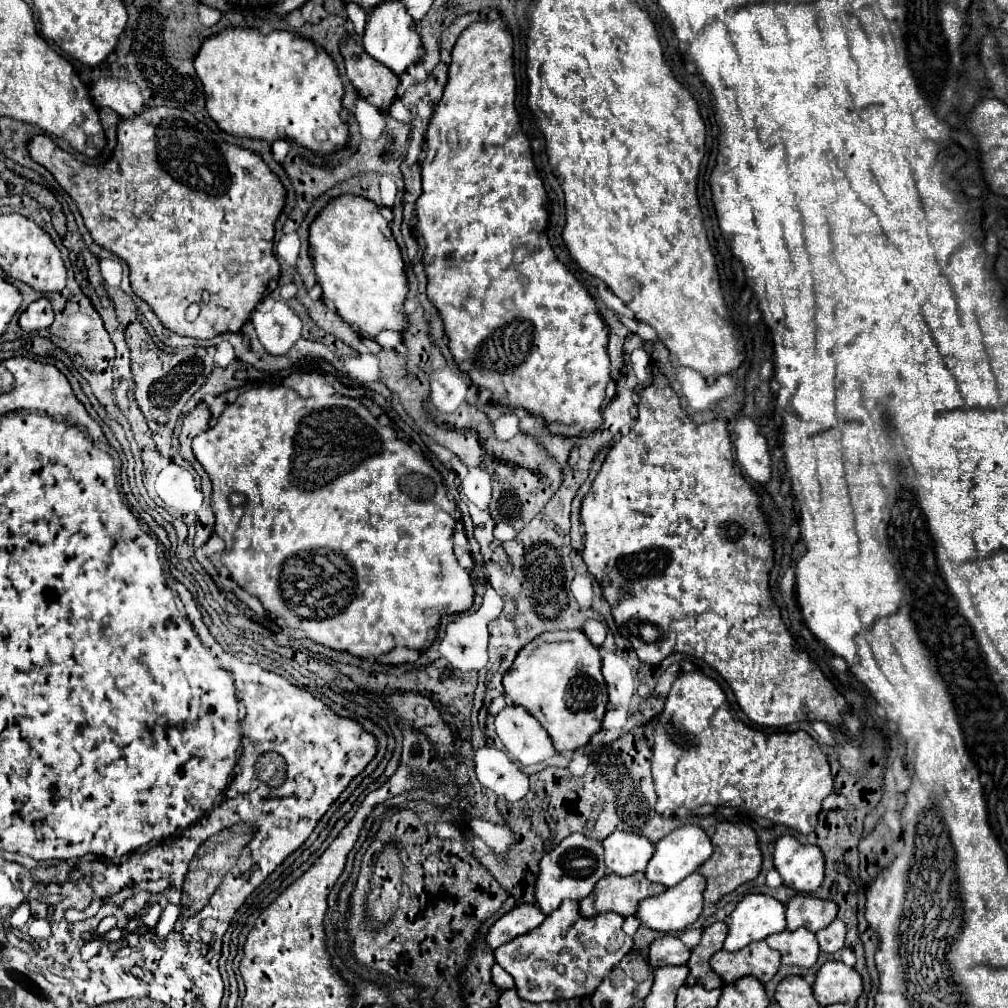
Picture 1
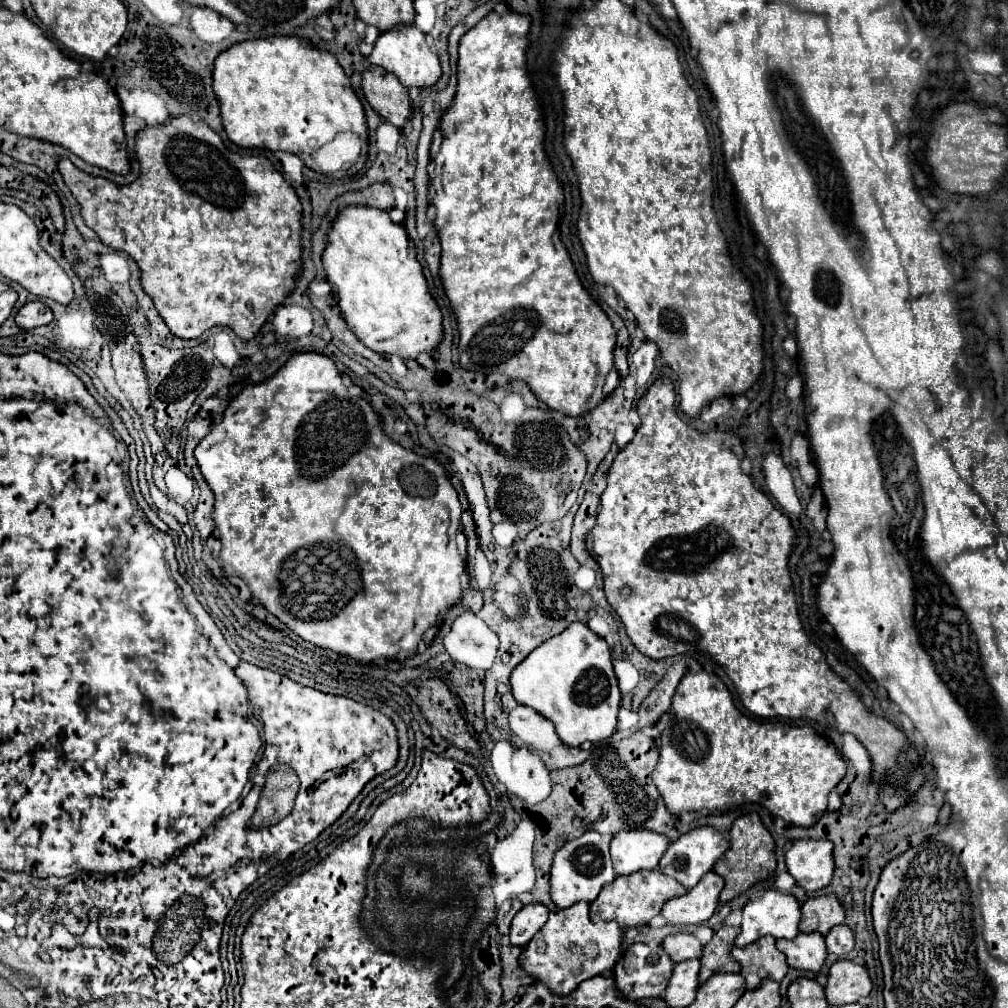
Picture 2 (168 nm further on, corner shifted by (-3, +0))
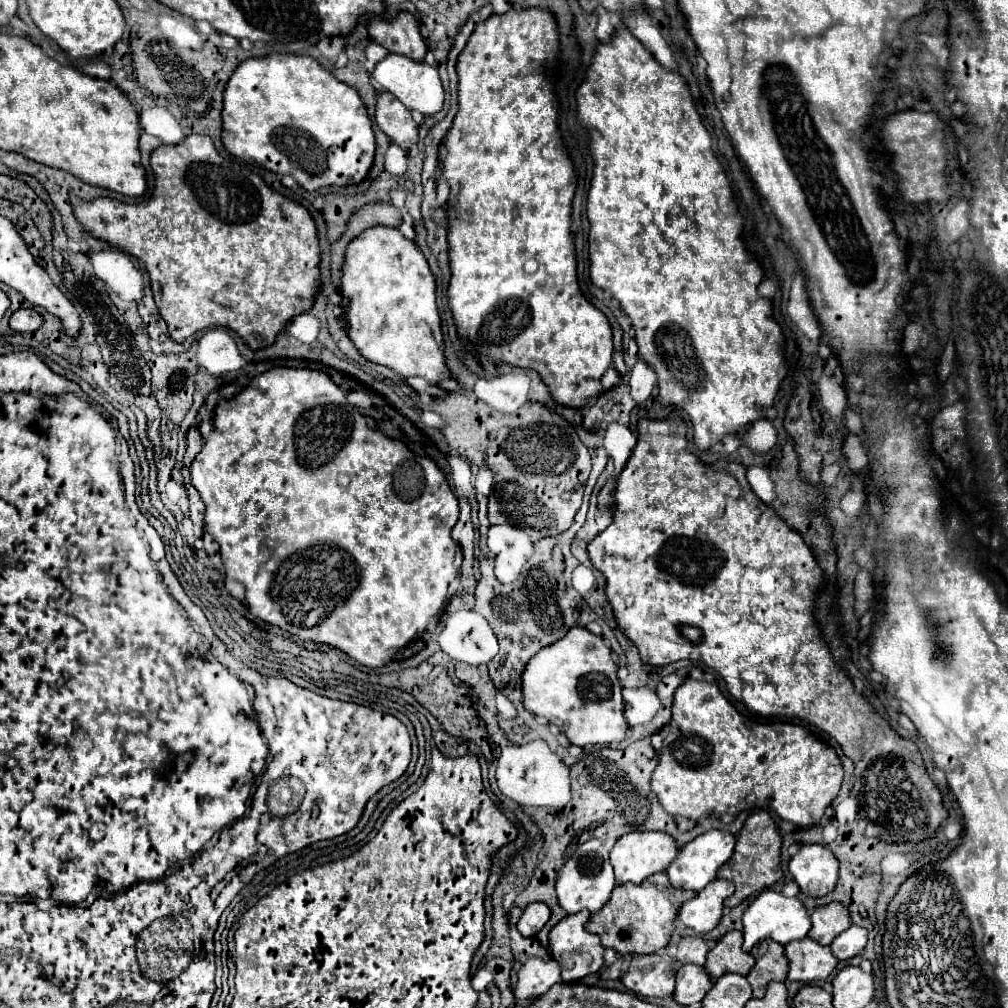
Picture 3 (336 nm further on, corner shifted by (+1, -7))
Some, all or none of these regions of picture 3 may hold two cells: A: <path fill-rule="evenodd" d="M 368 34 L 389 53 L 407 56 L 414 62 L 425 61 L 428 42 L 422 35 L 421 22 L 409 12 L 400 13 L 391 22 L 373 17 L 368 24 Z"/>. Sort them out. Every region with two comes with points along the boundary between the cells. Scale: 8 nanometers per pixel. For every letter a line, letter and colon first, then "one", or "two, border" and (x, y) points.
A: one

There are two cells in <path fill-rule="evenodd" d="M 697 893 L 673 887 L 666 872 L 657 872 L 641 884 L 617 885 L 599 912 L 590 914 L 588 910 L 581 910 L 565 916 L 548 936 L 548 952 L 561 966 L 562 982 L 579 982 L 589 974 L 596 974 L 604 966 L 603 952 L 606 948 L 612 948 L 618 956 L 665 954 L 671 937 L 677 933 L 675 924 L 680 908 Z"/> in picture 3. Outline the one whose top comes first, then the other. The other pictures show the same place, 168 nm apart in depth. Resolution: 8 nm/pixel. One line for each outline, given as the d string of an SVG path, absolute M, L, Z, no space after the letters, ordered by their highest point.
M657 872L641 884L617 885L604 908L590 914L584 928L587 932L597 934L602 946L605 949L612 948L618 956L665 954L671 937L677 933L675 924L678 922L680 908L697 893L673 887L666 872Z
M581 910L576 914L568 915L560 920L549 933L550 956L561 966L561 979L563 983L579 982L589 974L596 974L604 966L605 947L602 946L597 934L587 932L584 926L588 922L590 913L588 910Z

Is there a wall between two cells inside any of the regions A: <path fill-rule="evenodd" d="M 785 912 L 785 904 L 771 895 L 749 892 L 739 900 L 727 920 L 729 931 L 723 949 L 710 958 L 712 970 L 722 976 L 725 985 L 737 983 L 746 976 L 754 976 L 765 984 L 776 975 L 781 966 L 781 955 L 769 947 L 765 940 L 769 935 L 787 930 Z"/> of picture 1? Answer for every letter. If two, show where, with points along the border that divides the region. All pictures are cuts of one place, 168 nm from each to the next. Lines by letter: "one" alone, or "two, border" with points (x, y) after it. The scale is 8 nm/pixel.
A: two, border (764, 940), (752, 941), (734, 951), (723, 948)

